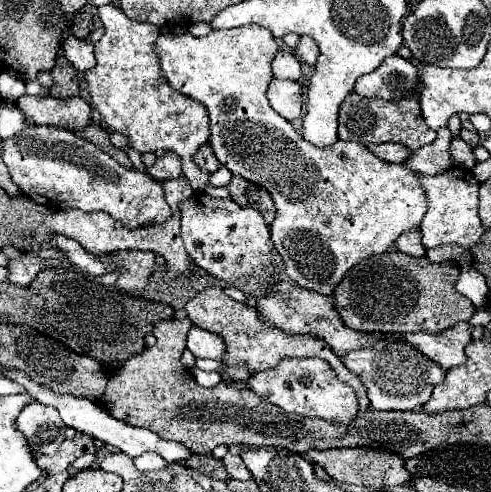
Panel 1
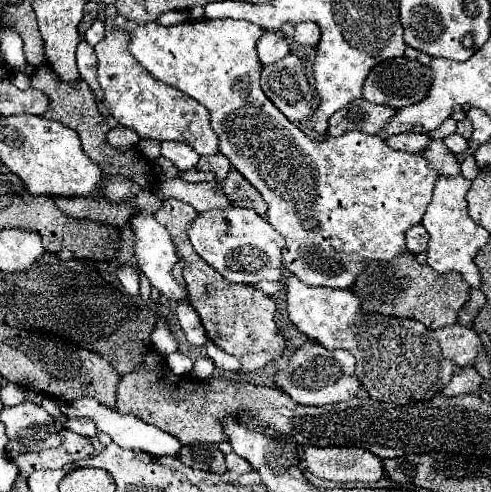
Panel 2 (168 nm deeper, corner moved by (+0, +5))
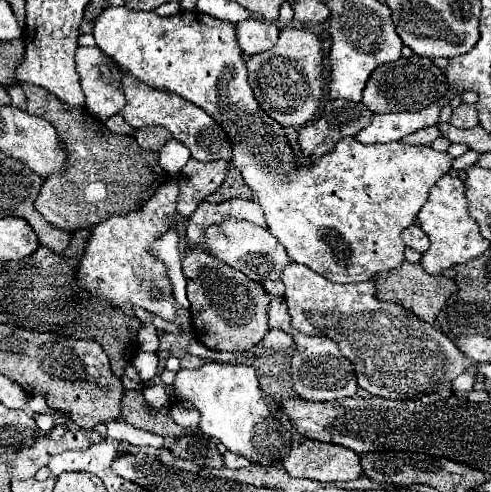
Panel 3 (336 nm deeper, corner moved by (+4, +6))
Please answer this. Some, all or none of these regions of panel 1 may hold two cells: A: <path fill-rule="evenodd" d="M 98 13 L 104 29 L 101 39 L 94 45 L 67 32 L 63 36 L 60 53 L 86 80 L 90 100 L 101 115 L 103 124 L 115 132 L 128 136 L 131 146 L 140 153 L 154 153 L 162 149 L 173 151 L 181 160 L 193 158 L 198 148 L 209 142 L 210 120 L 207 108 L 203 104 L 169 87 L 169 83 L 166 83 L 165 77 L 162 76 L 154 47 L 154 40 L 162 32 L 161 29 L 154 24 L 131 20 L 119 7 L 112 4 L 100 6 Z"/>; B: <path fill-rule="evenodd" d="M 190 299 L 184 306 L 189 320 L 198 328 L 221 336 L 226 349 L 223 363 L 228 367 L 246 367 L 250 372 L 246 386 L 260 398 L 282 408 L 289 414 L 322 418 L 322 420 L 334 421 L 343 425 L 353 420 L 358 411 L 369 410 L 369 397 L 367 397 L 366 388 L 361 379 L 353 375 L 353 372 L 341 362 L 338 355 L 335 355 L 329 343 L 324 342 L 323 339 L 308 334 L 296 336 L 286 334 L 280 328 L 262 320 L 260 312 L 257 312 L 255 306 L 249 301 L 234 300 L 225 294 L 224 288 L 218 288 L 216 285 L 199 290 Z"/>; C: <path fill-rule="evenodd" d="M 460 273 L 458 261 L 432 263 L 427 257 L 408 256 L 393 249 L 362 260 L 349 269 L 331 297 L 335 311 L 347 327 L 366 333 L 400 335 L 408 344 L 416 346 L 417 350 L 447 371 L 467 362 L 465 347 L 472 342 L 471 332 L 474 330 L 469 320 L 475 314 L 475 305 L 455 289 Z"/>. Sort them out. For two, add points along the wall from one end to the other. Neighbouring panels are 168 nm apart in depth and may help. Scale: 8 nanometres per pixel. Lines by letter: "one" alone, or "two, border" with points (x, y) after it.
A: two, border (94, 45), (93, 54), (95, 62), (82, 75)
B: two, border (250, 375), (273, 367), (284, 357), (320, 357), (354, 391), (358, 410)
C: two, border (468, 321), (462, 319), (436, 333), (417, 331), (406, 332), (401, 336)

